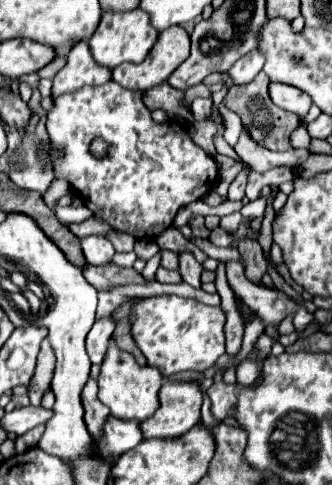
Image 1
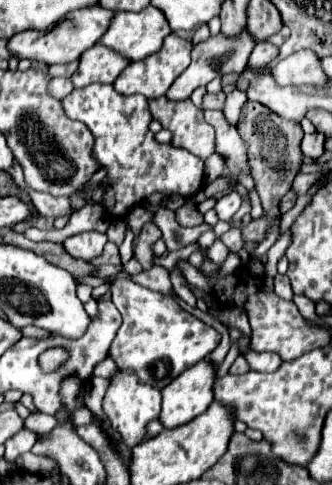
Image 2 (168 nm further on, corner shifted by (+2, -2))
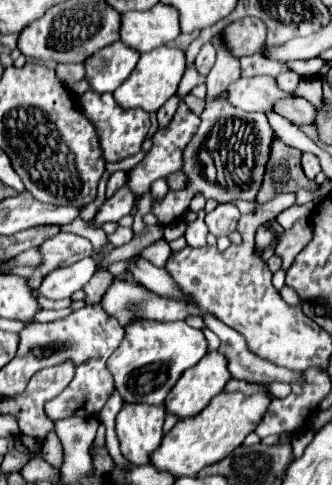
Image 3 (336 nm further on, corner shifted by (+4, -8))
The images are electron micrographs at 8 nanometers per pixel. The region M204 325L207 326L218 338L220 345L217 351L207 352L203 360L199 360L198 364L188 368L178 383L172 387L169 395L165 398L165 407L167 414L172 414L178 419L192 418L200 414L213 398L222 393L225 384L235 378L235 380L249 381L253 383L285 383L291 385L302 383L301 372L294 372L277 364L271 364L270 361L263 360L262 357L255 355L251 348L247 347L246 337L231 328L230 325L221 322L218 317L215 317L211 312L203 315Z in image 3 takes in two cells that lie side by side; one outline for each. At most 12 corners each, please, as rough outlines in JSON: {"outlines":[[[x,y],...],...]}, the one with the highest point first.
{"outlines":[[[211,312],[204,325],[218,338],[231,378],[253,383],[302,383],[294,372],[263,360],[246,337]],[[218,351],[188,368],[165,398],[167,414],[200,414],[231,380]]]}

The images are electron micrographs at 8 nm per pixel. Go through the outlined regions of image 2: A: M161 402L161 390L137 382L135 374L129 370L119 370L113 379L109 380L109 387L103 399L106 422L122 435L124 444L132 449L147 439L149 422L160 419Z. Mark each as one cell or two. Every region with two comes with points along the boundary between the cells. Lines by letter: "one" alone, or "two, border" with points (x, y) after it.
A: one

